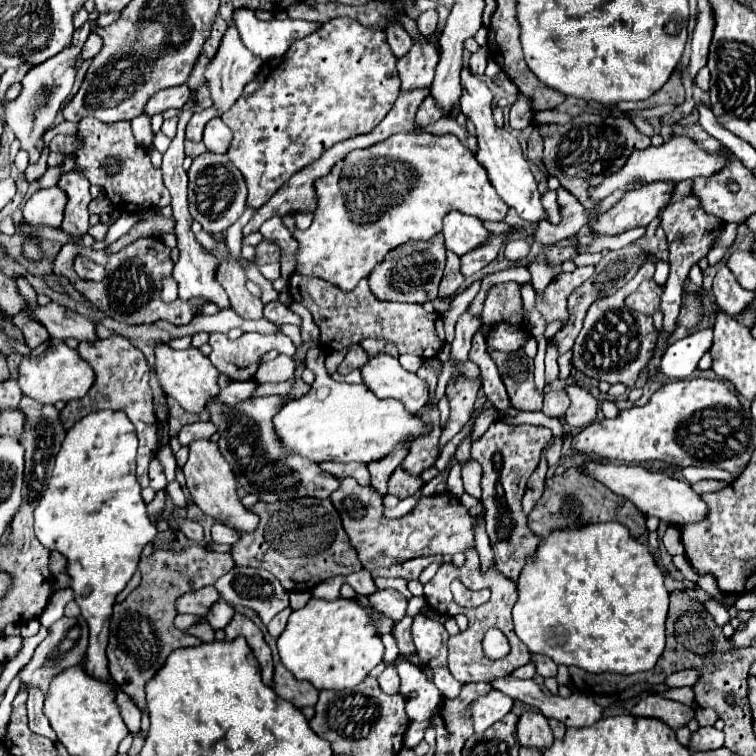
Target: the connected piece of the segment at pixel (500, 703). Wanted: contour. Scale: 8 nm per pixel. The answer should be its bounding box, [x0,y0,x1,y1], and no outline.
[469,689,513,731]

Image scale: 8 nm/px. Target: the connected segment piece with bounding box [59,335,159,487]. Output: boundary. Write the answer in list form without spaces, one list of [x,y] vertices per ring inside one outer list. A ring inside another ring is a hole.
[[[113,335],[109,339],[101,339],[99,343],[95,343],[95,347],[91,347],[89,343],[79,343],[77,351],[93,367],[95,383],[83,399],[69,401],[65,405],[65,409],[59,415],[61,421],[63,421],[63,429],[71,429],[87,413],[93,413],[93,411],[99,411],[99,409],[119,409],[119,411],[127,413],[127,417],[131,419],[131,423],[135,425],[135,429],[139,433],[137,481],[139,481],[141,487],[147,487],[149,485],[147,467],[149,467],[151,459],[155,457],[155,453],[159,451],[159,439],[157,439],[159,421],[153,413],[153,393],[151,393],[151,387],[149,387],[151,369],[149,369],[149,363],[147,363],[143,351],[139,347],[135,347],[123,335]]]

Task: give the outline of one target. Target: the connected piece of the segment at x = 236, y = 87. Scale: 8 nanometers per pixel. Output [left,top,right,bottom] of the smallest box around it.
[205,23,263,117]

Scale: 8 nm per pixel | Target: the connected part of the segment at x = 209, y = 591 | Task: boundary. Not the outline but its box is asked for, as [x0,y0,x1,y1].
[175,585,219,615]

